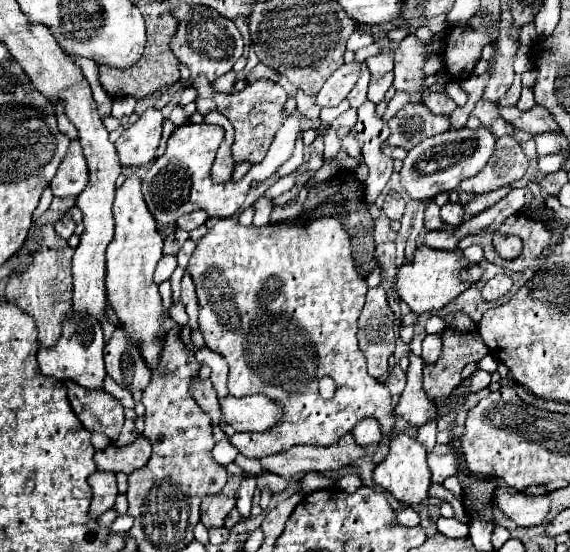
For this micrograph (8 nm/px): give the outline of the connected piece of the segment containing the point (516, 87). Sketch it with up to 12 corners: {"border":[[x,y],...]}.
{"border":[[516,74],[506,95],[494,104],[515,106],[520,97],[521,75]]}

